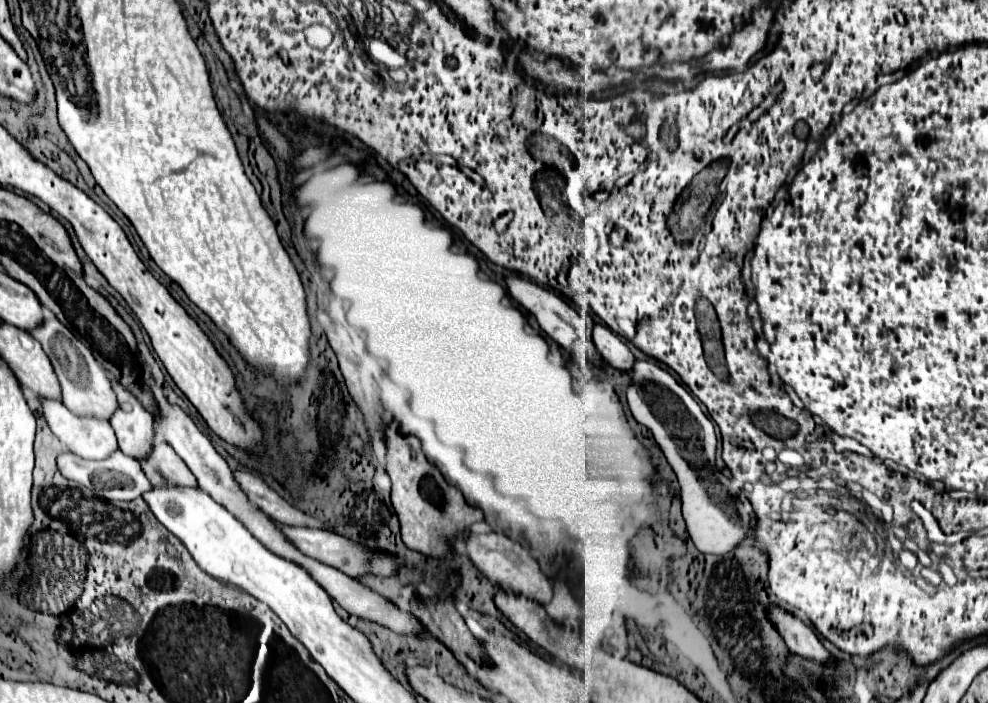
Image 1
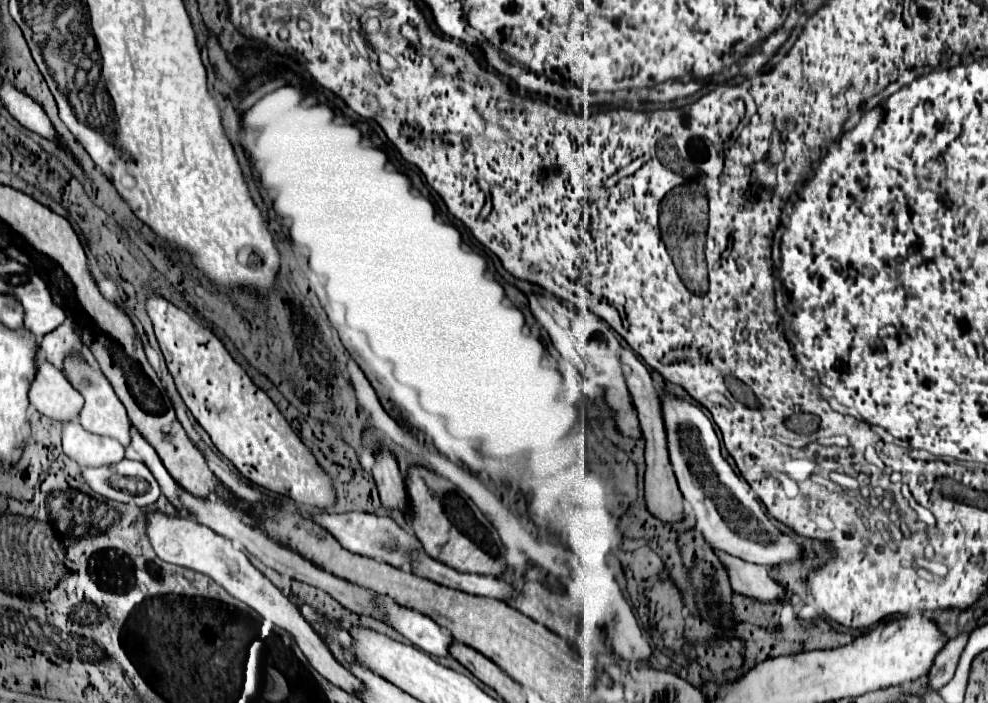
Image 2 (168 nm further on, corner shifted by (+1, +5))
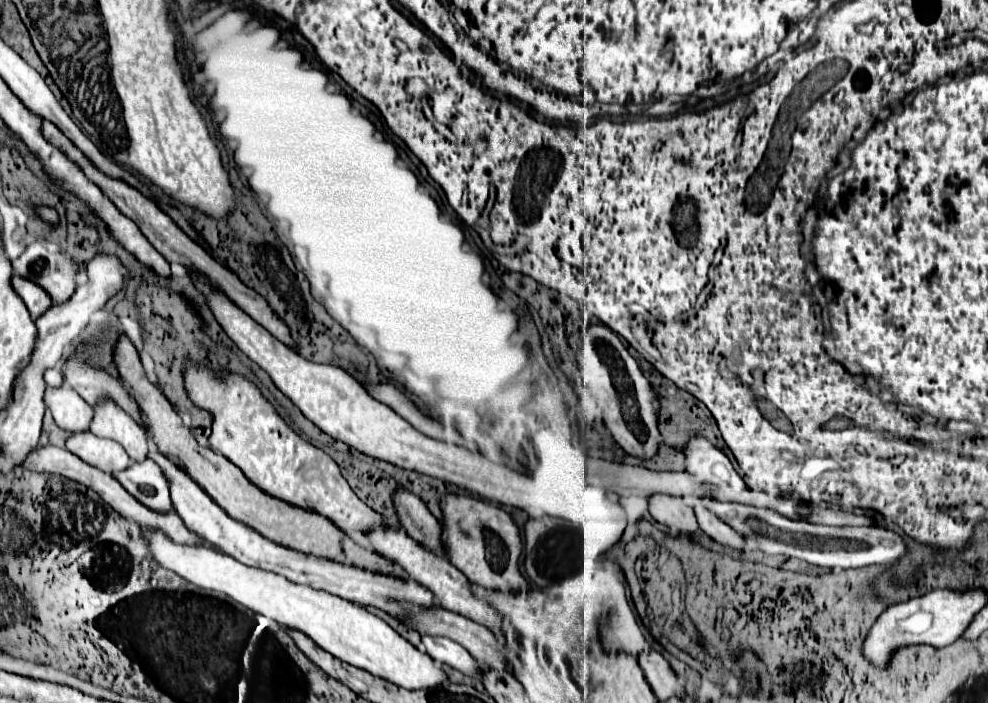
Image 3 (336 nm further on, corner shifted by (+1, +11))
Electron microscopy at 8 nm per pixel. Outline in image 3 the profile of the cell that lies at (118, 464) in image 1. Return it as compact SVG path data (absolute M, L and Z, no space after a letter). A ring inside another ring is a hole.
M153 460L133 462L127 470L113 474L121 486L133 494L135 500L139 500L143 506L155 512L171 512L173 502L169 494L169 482L163 470Z

